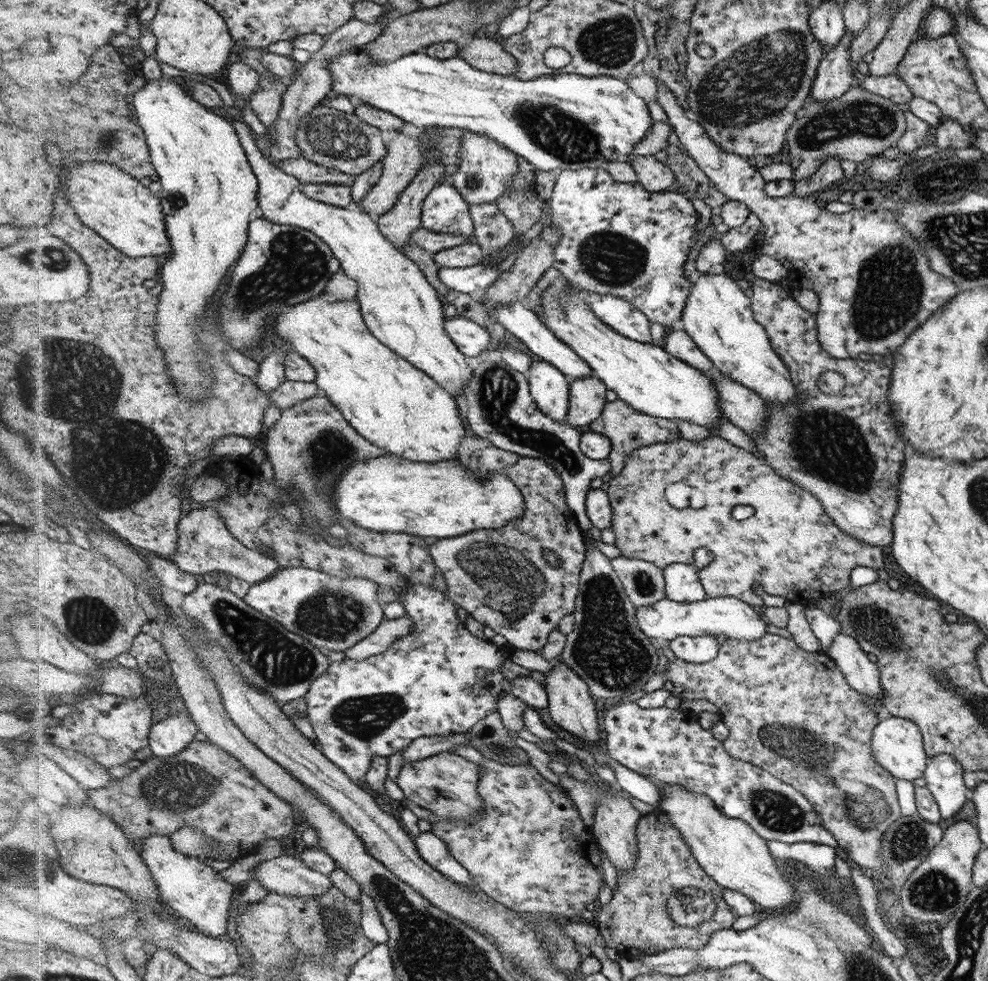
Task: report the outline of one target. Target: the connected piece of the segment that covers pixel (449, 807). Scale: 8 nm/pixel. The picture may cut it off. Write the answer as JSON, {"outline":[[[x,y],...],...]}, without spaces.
{"outline":[[[441,752],[425,759],[404,763],[396,784],[403,790],[408,802],[431,810],[441,819],[462,819],[469,823],[480,821],[485,812],[484,799],[478,786],[482,781],[482,767],[456,753]]]}

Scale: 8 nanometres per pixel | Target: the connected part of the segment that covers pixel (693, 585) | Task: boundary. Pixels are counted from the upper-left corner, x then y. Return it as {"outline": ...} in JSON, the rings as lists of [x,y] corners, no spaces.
{"outline":[[[674,563],[663,569],[665,578],[665,598],[674,602],[696,602],[706,600],[708,594],[692,565]]]}

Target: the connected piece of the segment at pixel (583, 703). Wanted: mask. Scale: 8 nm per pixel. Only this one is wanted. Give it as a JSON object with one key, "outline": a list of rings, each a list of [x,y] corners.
{"outline":[[[559,656],[552,660],[554,666],[545,674],[545,689],[548,691],[548,714],[560,728],[584,740],[590,746],[596,746],[598,740],[598,712],[594,708],[594,700],[588,694],[589,686],[581,675],[576,674]]]}

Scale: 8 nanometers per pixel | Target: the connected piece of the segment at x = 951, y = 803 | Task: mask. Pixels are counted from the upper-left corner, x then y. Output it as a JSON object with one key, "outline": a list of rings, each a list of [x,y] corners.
{"outline":[[[937,754],[929,759],[924,780],[939,806],[942,819],[954,816],[966,802],[964,772],[963,766],[951,754]]]}

